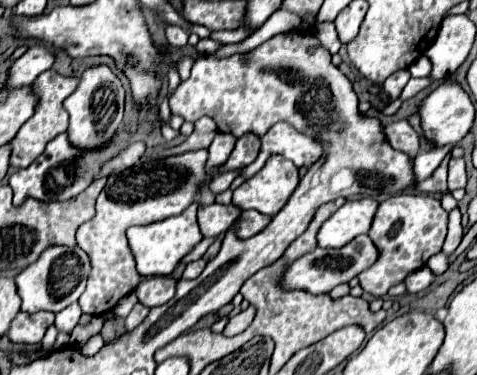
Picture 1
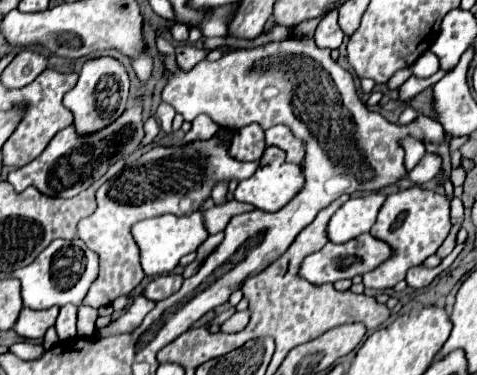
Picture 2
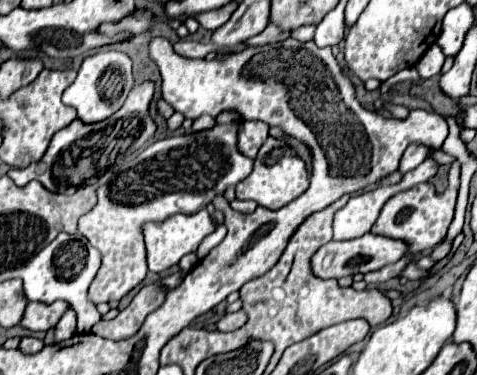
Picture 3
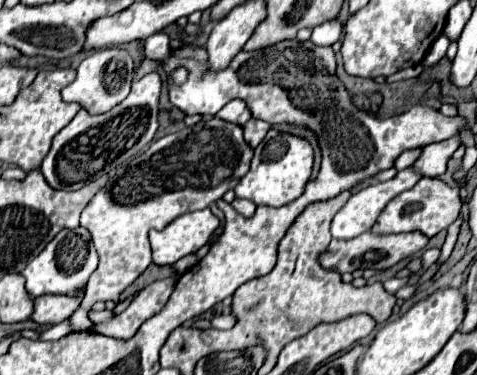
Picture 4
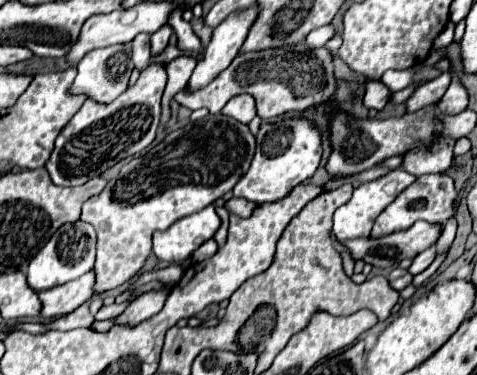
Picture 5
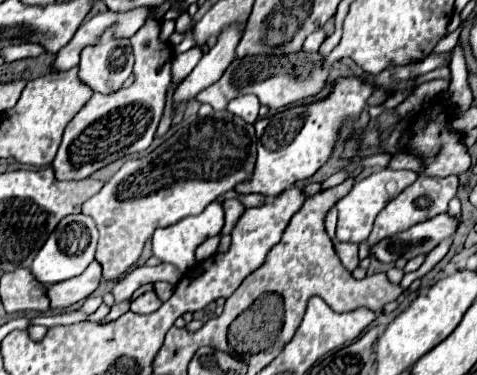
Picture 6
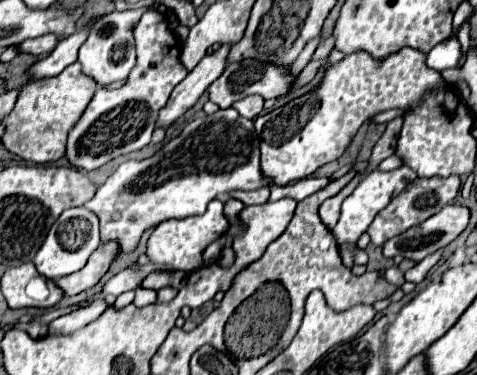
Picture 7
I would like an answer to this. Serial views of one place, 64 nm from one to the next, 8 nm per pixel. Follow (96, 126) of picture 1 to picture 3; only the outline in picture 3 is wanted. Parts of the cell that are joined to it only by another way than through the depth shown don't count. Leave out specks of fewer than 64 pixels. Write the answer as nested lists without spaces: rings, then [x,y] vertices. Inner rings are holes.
[[[100,50],[98,54],[84,58],[75,81],[64,90],[62,102],[76,108],[78,118],[88,124],[94,120],[106,120],[120,108],[120,104],[124,104],[132,84],[132,60],[118,50]]]

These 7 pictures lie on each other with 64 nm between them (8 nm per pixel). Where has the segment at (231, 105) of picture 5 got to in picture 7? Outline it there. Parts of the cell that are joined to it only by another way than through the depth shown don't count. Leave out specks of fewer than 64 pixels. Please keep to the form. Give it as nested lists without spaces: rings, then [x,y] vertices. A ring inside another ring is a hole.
[[[246,96],[244,100],[240,100],[240,102],[236,102],[234,104],[234,108],[240,112],[240,116],[244,116],[244,118],[256,118],[260,112],[262,112],[262,108],[264,108],[264,98],[262,96]]]

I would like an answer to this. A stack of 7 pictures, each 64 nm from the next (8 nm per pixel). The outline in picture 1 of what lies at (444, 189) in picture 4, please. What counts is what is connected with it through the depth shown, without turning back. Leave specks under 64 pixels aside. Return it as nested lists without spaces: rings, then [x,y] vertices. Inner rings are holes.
[[[400,192],[400,194],[386,198],[384,202],[380,202],[372,228],[368,232],[372,242],[380,248],[380,256],[372,268],[364,270],[358,276],[362,290],[370,292],[374,296],[384,296],[384,294],[376,294],[374,290],[382,290],[380,286],[384,286],[384,290],[388,292],[394,284],[402,282],[408,272],[422,268],[430,256],[440,252],[444,238],[446,238],[446,230],[448,230],[448,212],[442,208],[440,200],[432,194]],[[364,280],[366,282],[370,280],[366,284],[370,288],[366,288],[362,284]]]

